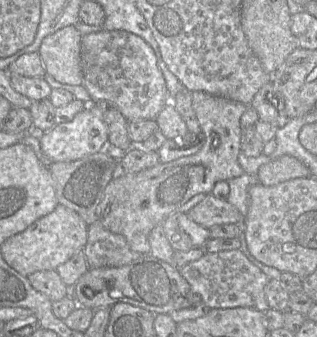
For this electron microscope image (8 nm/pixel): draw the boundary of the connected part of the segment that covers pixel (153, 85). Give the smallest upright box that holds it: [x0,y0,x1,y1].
[81,30,170,121]

